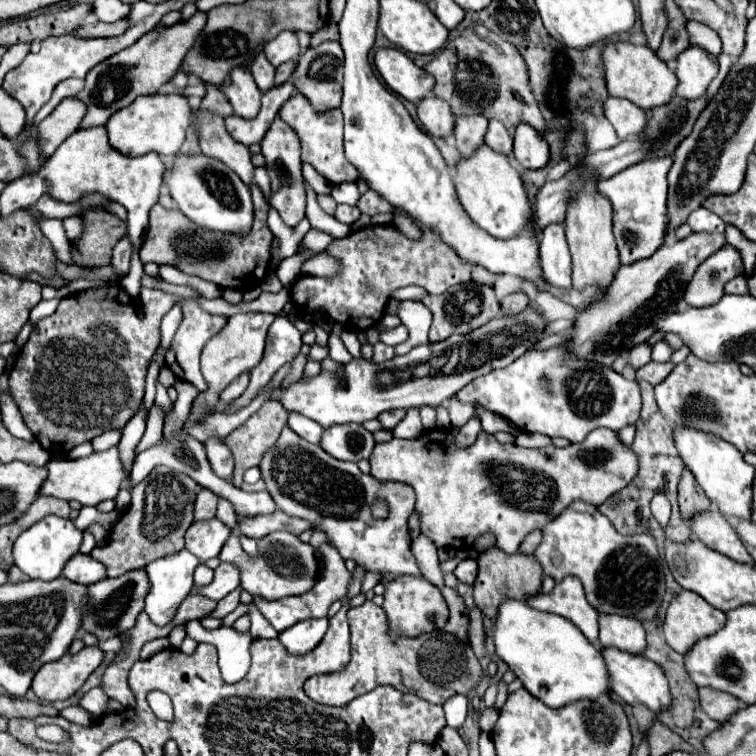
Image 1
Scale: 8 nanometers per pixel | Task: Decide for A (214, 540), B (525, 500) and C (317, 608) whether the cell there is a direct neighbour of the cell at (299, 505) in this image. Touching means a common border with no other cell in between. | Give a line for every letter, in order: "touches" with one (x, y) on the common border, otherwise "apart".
A: apart
B: touches (398, 481)
C: touches (335, 549)

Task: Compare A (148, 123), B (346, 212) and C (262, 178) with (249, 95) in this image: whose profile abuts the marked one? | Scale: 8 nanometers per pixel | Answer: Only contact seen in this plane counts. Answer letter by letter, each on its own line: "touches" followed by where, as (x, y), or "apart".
A: apart
B: apart
C: apart

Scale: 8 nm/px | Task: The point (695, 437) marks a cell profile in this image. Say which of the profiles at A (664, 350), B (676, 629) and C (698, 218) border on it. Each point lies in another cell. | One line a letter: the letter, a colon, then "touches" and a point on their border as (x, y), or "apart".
A: apart
B: apart
C: apart

